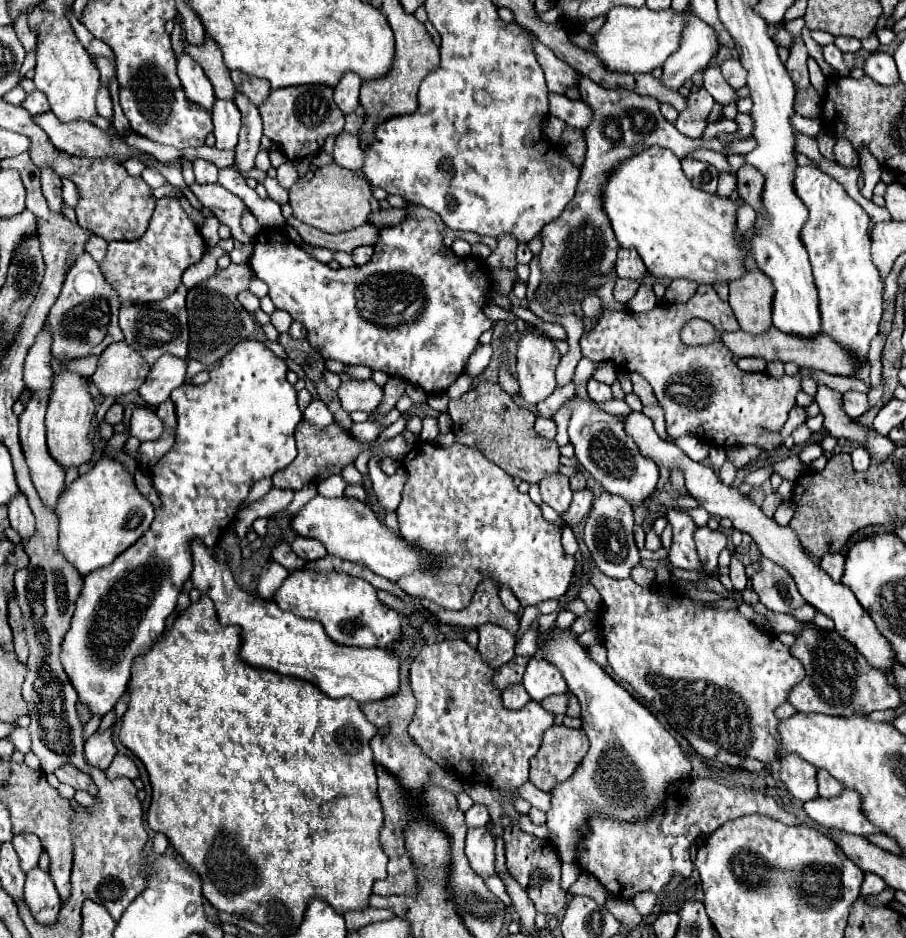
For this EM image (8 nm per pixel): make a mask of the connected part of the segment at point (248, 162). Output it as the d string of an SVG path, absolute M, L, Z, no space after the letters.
M236 91L234 95L234 103L242 113L242 129L236 145L236 167L240 169L240 173L248 173L254 167L254 159L260 149L262 119L260 119L258 107L246 101L246 97L240 91Z

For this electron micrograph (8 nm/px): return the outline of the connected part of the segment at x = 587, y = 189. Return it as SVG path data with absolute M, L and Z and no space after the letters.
M582 77L578 89L580 89L582 101L594 109L594 119L590 127L584 131L588 151L586 151L586 161L582 165L582 175L578 181L576 195L564 207L564 213L542 229L542 251L540 251L542 283L546 283L552 289L560 285L570 285L570 283L580 285L580 283L586 283L592 275L604 275L612 271L620 243L614 237L610 219L602 205L602 187L608 181L610 173L620 163L642 153L652 145L666 147L674 151L674 155L680 159L684 159L688 153L694 153L698 149L726 153L726 147L728 147L726 141L720 141L716 137L690 139L682 135L672 123L668 123L660 115L658 101L652 101L652 97L636 97L636 93L624 93L620 89L618 91L600 89L600 85L596 85L594 81L588 81L588 77Z

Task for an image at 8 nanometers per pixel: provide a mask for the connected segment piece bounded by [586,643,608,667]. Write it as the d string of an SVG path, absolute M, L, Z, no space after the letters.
M596 643L596 645L592 645L592 647L588 647L586 649L588 651L588 655L590 655L590 659L592 661L596 661L600 667L606 667L606 653L604 653L604 647L602 647L602 643Z

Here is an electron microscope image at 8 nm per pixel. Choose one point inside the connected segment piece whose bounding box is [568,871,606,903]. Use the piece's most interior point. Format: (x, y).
(586, 885)

